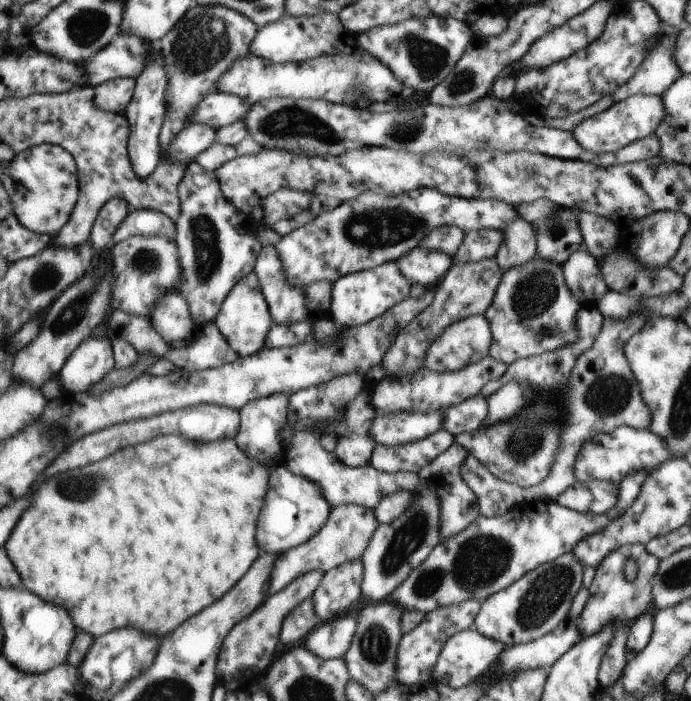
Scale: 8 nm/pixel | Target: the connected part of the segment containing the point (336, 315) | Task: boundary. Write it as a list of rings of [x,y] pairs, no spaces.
[[[394,261],[386,262],[372,270],[363,270],[340,277],[338,281],[332,283],[330,294],[331,319],[336,326],[345,329],[374,321],[386,310],[390,310],[395,304],[404,301],[410,296],[410,284]]]

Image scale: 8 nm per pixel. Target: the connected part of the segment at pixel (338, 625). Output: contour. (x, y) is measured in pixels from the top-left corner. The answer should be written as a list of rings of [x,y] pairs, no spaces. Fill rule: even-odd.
[[[342,614],[319,624],[302,644],[323,659],[344,659],[357,624],[357,618]]]

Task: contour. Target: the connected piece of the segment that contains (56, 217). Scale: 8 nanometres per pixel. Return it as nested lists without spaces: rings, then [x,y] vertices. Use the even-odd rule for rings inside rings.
[[[43,144],[19,153],[1,178],[12,196],[18,218],[34,232],[57,236],[70,224],[80,204],[80,168],[75,155],[63,146]]]

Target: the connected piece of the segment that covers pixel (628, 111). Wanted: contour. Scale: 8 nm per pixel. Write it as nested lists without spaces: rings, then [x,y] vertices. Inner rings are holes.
[[[645,94],[630,96],[622,102],[614,103],[608,110],[583,120],[573,130],[578,141],[589,151],[596,154],[615,153],[618,149],[623,149],[634,141],[655,135],[655,130],[659,128],[664,120],[663,98]]]

